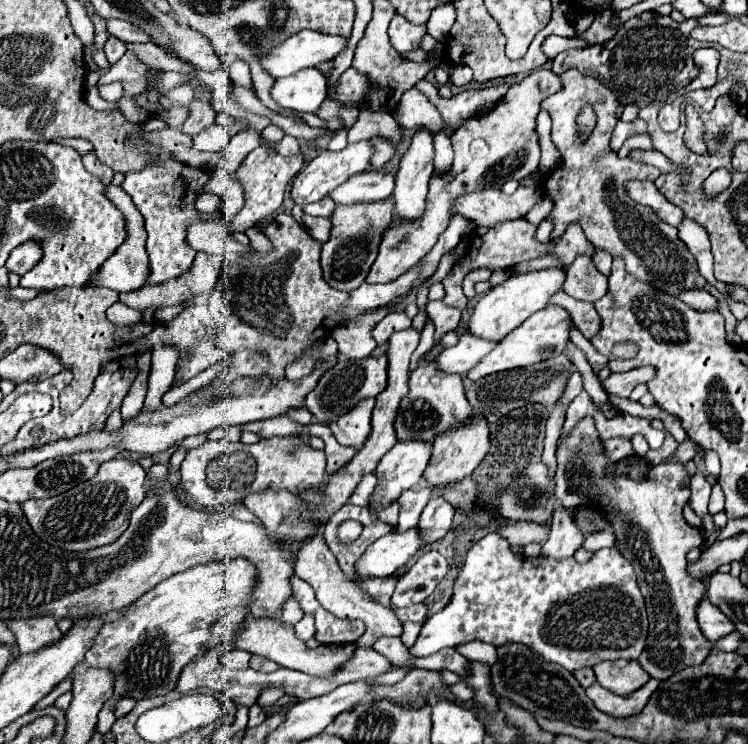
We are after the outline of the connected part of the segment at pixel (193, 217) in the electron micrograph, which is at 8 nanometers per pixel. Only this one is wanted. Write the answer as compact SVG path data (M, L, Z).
M158 150L158 154L162 154L160 162L152 160L140 172L126 172L126 178L122 182L124 192L132 198L136 208L142 214L146 214L146 232L148 232L146 250L148 250L148 258L150 258L148 284L162 284L170 278L178 278L178 276L190 272L190 268L194 264L196 250L186 240L188 228L196 222L206 222L216 216L226 218L224 212L202 214L194 206L200 196L200 190L204 188L204 184L212 176L210 170L184 164L174 154L170 154L166 150Z

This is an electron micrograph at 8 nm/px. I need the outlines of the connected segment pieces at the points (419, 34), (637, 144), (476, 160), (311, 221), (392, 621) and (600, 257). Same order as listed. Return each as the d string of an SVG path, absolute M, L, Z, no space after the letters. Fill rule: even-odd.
M394 16L388 28L388 36L390 36L390 44L398 50L398 52L414 52L420 48L420 38L424 38L426 32L426 24L412 24L408 22L404 16Z
M640 134L640 136L628 138L628 140L624 142L623 146L618 151L618 155L621 158L625 158L626 156L629 155L631 150L634 150L634 148L642 148L642 150L654 150L650 134Z
M540 68L536 72L530 72L524 80L516 82L492 110L470 118L452 134L454 162L446 172L434 174L430 178L424 218L420 218L420 222L396 222L396 218L392 218L392 226L384 230L378 258L372 264L366 282L390 282L404 274L410 266L420 262L420 258L424 258L432 250L436 238L448 228L454 216L454 202L464 194L500 186L510 178L522 180L524 176L536 172L540 160L536 114L540 112L540 102L558 92L560 86L560 78L556 78L552 70Z
M292 206L292 216L294 220L304 226L308 230L308 234L320 242L326 242L330 238L330 230L332 230L332 220L330 218L316 218L316 216L308 216L304 214L304 210L300 206Z
M324 524L316 526L314 536L310 536L310 538L298 548L298 552L296 552L294 558L292 558L292 562L294 562L294 574L300 576L302 580L306 580L306 582L314 588L318 602L320 602L328 612L332 612L332 614L336 614L336 616L344 616L344 618L360 618L360 620L366 624L366 634L362 636L362 640L356 642L356 646L360 646L360 648L370 648L378 638L384 638L384 636L400 636L400 634L402 634L402 624L400 624L400 620L392 614L392 610L388 610L388 608L384 608L384 606L372 602L372 600L368 598L368 594L364 594L364 592L356 586L356 582L348 580L348 578L342 574L342 570L340 570L340 566L338 566L334 554L328 550L328 546L326 546L322 534L324 534Z
M596 250L594 252L594 258L592 258L592 262L594 262L594 266L604 274L604 276L608 276L610 274L610 266L612 266L612 258L606 254L606 252L602 252L602 250Z

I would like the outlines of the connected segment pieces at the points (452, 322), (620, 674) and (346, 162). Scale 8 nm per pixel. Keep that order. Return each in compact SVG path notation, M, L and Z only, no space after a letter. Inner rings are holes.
M432 300L432 302L428 302L426 310L428 310L428 316L430 316L430 318L434 320L434 324L436 324L436 336L434 336L434 342L436 342L436 344L438 344L438 340L440 340L440 336L442 336L444 332L456 330L458 324L460 324L462 312L456 310L456 308L444 306L442 300Z
M628 660L600 662L594 666L594 674L600 686L620 696L632 694L650 680L646 670L638 666L638 662L628 662Z
M362 140L362 142L354 142L354 144L348 144L344 150L340 152L332 152L332 150L324 150L320 152L314 160L310 160L304 170L300 170L294 180L292 180L292 200L300 206L304 204L310 204L310 202L318 202L320 198L328 196L336 186L344 184L346 178L354 176L354 174L360 174L360 172L366 172L370 168L370 158L374 154L374 146L370 140Z

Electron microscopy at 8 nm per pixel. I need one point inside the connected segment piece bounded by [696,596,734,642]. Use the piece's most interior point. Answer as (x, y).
(714, 625)

